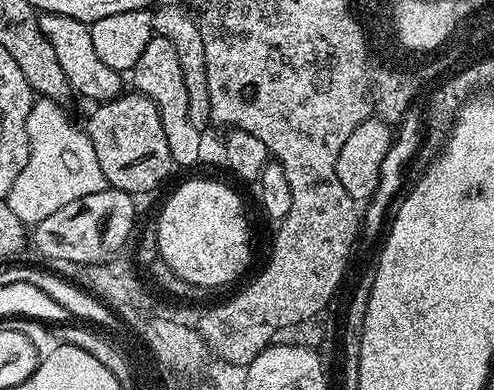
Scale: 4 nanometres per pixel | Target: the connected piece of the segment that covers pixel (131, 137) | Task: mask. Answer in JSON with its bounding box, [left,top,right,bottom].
[86,93,174,197]

